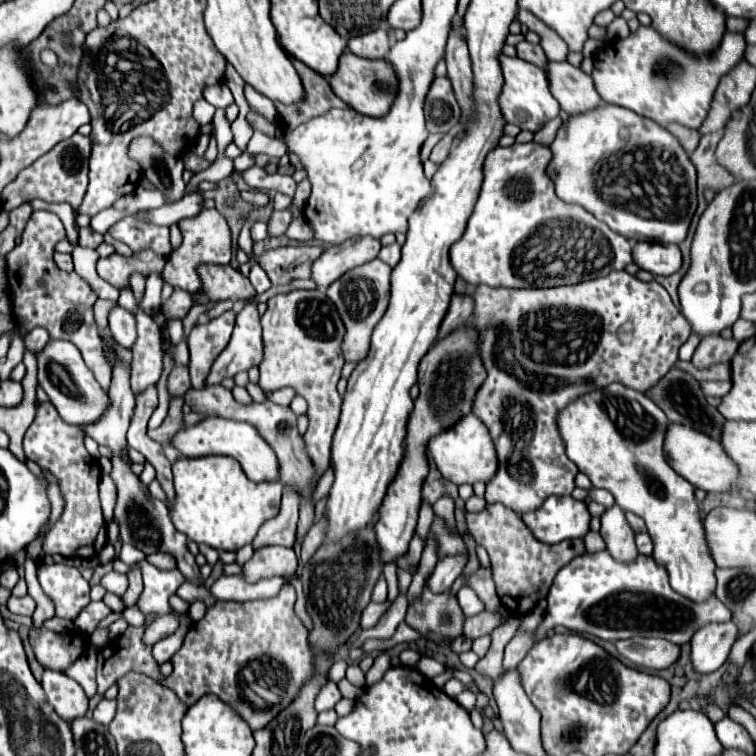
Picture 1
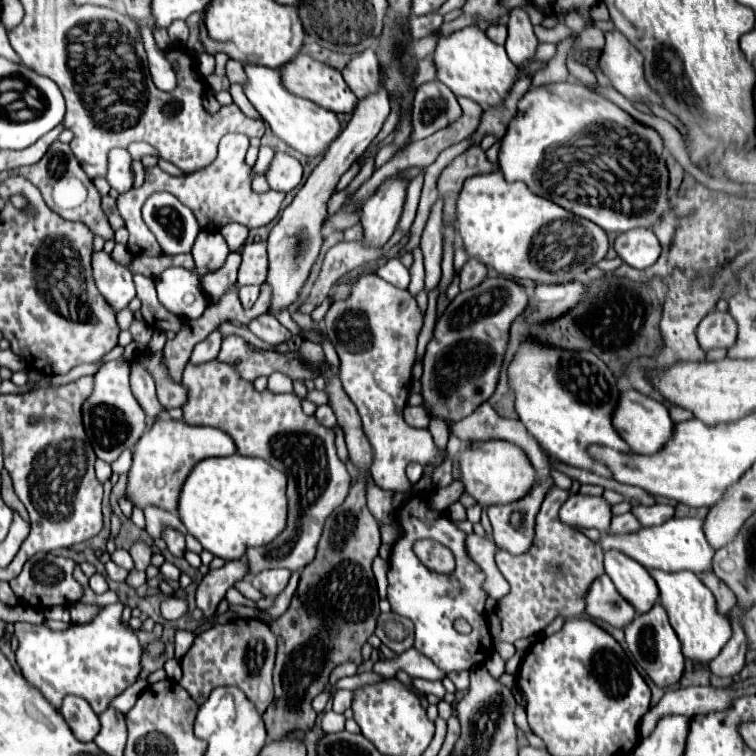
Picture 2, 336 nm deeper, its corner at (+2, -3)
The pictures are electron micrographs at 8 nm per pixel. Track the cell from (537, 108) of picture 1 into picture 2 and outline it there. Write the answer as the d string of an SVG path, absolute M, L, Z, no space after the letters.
M468 26L450 34L448 38L440 38L432 60L438 68L438 80L442 84L446 84L456 96L470 98L482 108L502 106L512 86L520 78L520 70L510 62L504 46L492 42L486 32L476 26Z

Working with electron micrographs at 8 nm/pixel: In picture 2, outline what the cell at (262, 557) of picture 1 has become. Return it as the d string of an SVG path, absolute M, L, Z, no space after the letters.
M270 568L270 570L262 570L254 576L250 576L250 584L254 588L258 588L264 596L276 596L278 592L282 592L286 588L288 578L290 578L290 570Z

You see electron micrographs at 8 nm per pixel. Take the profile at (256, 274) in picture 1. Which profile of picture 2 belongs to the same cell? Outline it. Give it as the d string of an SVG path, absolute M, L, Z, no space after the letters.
M266 242L246 244L242 248L242 264L238 270L238 286L262 284L268 274L268 256Z

